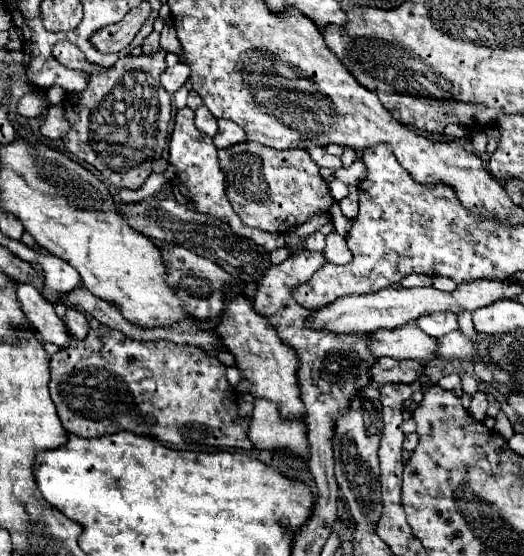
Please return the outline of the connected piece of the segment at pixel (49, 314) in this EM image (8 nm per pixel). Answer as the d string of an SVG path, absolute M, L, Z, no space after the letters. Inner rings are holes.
M20 284L16 296L26 320L42 336L42 340L52 342L58 348L66 348L68 332L64 322L56 316L54 306L48 304L32 284Z

